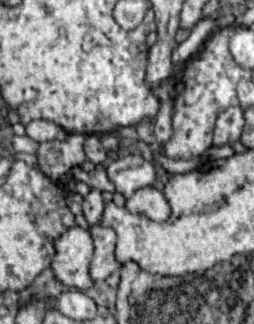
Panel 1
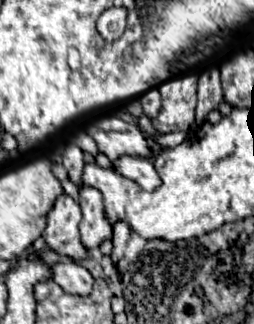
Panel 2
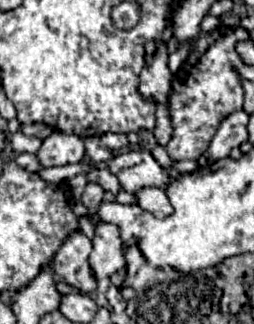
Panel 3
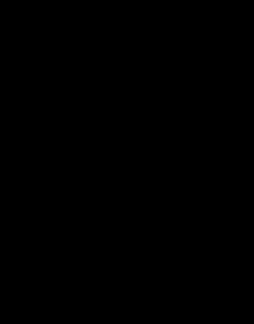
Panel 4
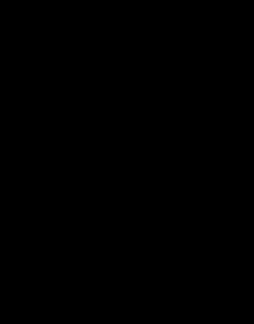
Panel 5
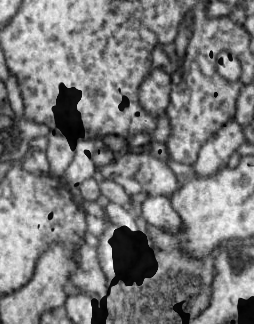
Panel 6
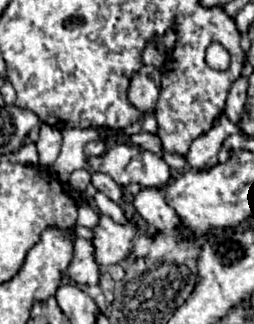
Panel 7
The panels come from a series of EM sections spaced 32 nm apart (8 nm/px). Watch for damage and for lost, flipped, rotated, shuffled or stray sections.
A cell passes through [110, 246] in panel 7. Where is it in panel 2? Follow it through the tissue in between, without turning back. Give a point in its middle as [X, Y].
[95, 227]

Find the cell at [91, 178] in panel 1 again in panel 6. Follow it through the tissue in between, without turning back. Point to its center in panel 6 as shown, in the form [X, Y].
[113, 192]

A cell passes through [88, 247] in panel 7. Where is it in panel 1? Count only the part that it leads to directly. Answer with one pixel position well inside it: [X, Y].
[74, 249]

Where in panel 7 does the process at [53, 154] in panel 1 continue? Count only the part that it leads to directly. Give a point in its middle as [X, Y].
[49, 143]

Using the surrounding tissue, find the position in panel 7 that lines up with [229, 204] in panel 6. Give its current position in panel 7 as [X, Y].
[219, 195]

